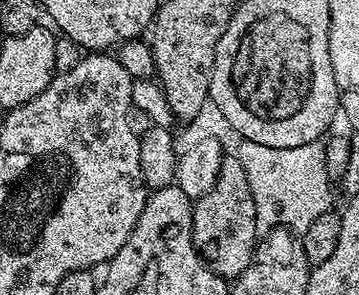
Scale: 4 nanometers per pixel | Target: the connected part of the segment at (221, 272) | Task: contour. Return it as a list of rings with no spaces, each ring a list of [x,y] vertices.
[[[235,155],[225,156],[214,187],[195,198],[192,234],[197,251],[219,277],[235,279],[250,267],[258,240],[258,214],[254,211],[252,181],[246,179],[246,167]]]

